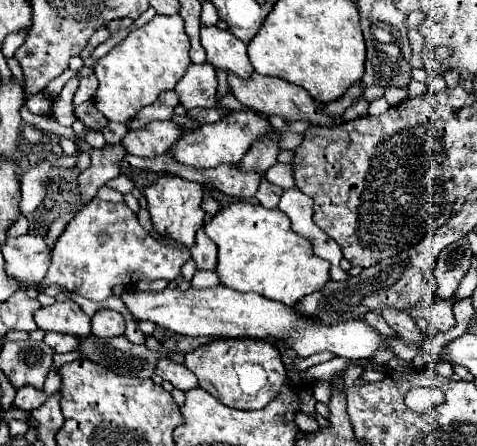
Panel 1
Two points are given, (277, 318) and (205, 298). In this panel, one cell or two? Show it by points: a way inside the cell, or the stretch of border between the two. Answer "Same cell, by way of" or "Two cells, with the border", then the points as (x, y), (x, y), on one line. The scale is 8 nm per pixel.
Same cell, by way of (255, 314)

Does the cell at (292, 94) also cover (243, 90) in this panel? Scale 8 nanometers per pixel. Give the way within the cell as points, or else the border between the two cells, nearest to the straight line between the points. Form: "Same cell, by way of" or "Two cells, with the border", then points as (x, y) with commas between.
Same cell, by way of (264, 97)

